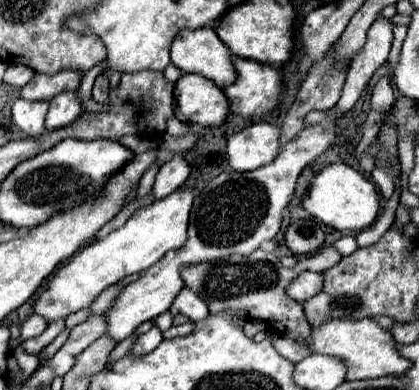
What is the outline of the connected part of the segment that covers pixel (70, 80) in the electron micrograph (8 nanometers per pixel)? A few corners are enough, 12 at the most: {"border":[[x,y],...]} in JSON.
{"border":[[80,70],[36,74],[22,90],[26,100],[52,100],[78,90]]}

